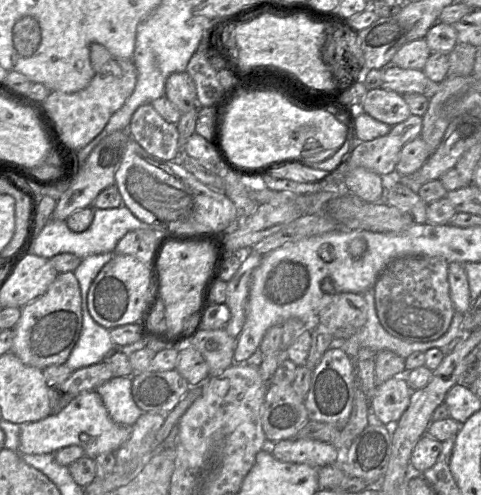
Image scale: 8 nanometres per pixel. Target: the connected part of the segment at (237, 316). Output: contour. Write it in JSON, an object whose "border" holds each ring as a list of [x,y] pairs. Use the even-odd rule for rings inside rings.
{"border":[[[244,253],[240,268],[227,283],[225,304],[230,310],[230,320],[224,329],[235,339],[240,335],[245,323],[252,273],[261,263],[263,256]]]}

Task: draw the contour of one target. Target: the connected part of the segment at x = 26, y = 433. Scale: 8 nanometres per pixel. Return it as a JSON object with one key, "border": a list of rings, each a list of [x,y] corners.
{"border":[[[85,391],[75,397],[59,413],[32,423],[20,425],[20,454],[48,454],[68,446],[81,447],[85,456],[95,459],[107,452],[115,453],[129,438],[130,426],[115,423],[109,416],[101,396],[96,391]]]}

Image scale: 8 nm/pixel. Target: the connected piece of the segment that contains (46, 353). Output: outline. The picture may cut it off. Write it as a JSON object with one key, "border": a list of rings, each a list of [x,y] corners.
{"border":[[[74,272],[60,273],[39,298],[22,308],[11,351],[24,364],[45,369],[66,363],[82,329],[82,307],[79,282]]]}

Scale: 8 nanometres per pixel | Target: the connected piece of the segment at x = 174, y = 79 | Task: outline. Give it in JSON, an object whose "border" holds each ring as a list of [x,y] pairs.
{"border":[[[186,71],[167,78],[165,96],[182,114],[198,108],[195,84]]]}

